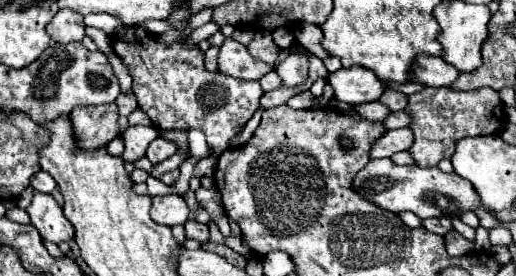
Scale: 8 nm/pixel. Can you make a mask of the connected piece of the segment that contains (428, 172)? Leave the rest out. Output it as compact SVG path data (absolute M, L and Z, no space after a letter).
M372 159L368 165L356 173L354 177L354 191L358 191L364 199L370 203L392 211L392 213L402 213L402 211L412 211L420 219L428 217L460 217L462 213L480 207L478 193L466 179L462 179L456 173L442 173L438 167L430 169L420 169L418 165L396 165L392 159Z

